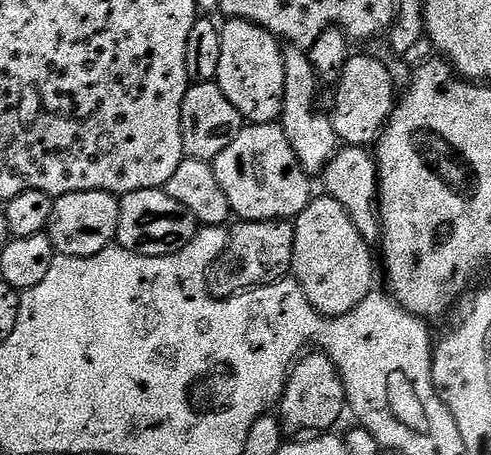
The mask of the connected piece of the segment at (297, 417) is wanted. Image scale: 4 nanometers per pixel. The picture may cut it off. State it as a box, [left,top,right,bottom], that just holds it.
[279,352,347,435]

